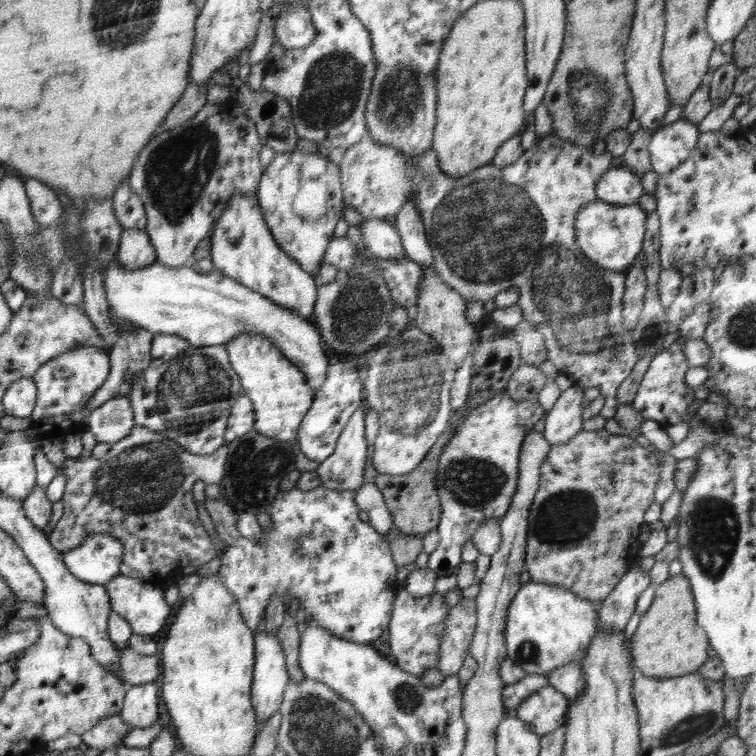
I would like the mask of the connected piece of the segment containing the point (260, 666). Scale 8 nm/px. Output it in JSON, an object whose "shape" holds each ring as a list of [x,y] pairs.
{"shape":[[[254,632],[254,646],[251,698],[260,731],[272,714],[279,710],[290,676],[284,651],[276,635]]]}

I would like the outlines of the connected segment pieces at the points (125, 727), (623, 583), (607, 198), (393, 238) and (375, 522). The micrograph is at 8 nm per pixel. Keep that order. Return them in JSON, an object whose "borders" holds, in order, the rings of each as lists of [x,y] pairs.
{"borders":[[[[115,714],[102,719],[96,726],[86,730],[81,738],[88,747],[105,751],[123,746],[122,740],[132,730],[132,726],[122,721],[120,714]]],[[[641,557],[631,564],[618,585],[598,606],[597,627],[604,631],[622,631],[635,612],[638,596],[653,583],[650,573],[640,567]]],[[[610,167],[596,182],[597,200],[615,205],[632,205],[645,194],[641,175],[630,169]]],[[[372,218],[357,228],[368,252],[375,257],[397,261],[405,256],[400,235],[392,220]]],[[[374,483],[363,484],[356,490],[354,500],[358,509],[368,513],[368,523],[374,530],[386,533],[393,527],[392,513],[388,510],[387,501]]]]}

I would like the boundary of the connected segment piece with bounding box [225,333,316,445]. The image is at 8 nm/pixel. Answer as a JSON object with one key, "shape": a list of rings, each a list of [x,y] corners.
{"shape":[[[238,334],[236,338],[230,340],[225,346],[231,368],[239,375],[241,391],[248,395],[248,398],[252,401],[255,412],[253,428],[261,435],[276,438],[292,445],[292,441],[297,439],[300,423],[316,396],[314,389],[307,384],[305,377],[297,366],[290,359],[284,357],[273,342],[262,335]]]}

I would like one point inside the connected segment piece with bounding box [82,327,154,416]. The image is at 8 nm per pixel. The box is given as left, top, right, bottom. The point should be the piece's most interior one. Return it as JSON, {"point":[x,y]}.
{"point":[131,354]}

